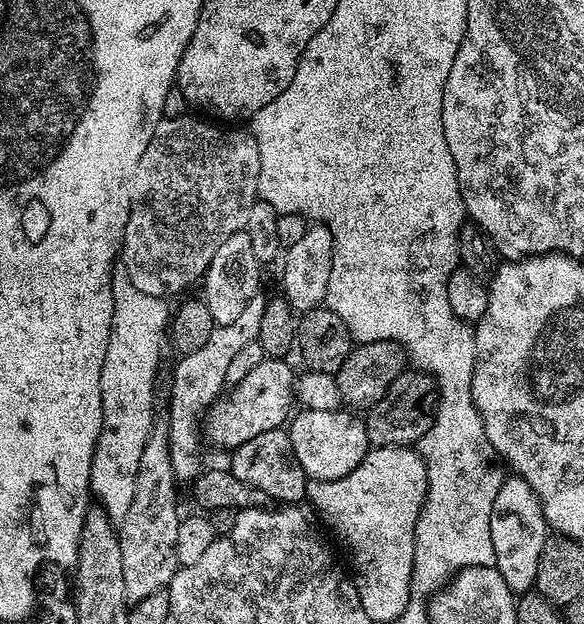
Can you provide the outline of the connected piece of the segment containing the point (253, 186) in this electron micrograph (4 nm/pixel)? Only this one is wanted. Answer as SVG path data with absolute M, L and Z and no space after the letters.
M191 116L164 119L153 131L153 139L149 147L145 147L141 163L137 163L137 175L131 184L129 223L125 223L121 246L121 269L129 283L133 283L137 291L145 291L145 295L164 299L171 299L174 293L202 278L213 255L217 255L217 247L221 247L229 235L246 230L249 207L253 207L259 197L261 163L251 132L243 127L224 127L202 116Z

